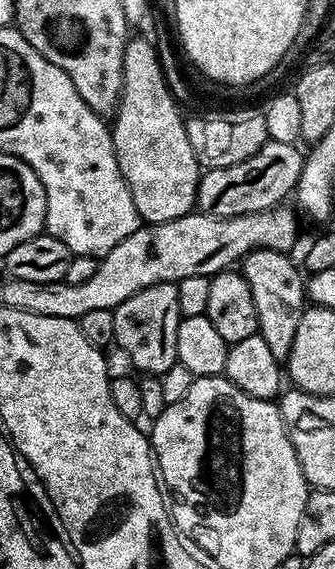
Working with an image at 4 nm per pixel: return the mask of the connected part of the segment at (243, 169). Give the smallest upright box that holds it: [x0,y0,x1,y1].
[196,141,304,219]

